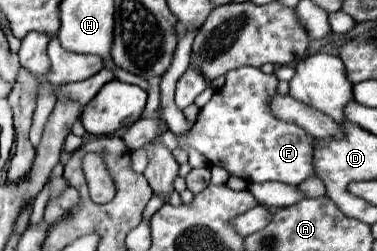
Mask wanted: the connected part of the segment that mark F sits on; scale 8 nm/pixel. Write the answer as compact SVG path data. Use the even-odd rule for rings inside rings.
M243 66L237 70L231 70L227 74L227 82L221 90L213 94L213 98L203 106L203 112L199 112L195 126L187 136L179 136L181 148L195 148L199 150L209 164L223 166L231 176L243 178L247 182L283 182L283 184L301 184L303 180L315 176L313 168L313 138L297 124L289 124L285 120L279 120L271 112L271 98L277 92L277 78L275 74L263 74L259 68Z

